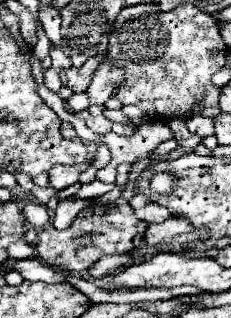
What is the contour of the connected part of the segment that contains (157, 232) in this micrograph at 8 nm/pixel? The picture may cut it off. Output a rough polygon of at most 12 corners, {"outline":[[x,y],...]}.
{"outline":[[169,218],[149,224],[143,238],[149,246],[189,232],[187,220]]}

